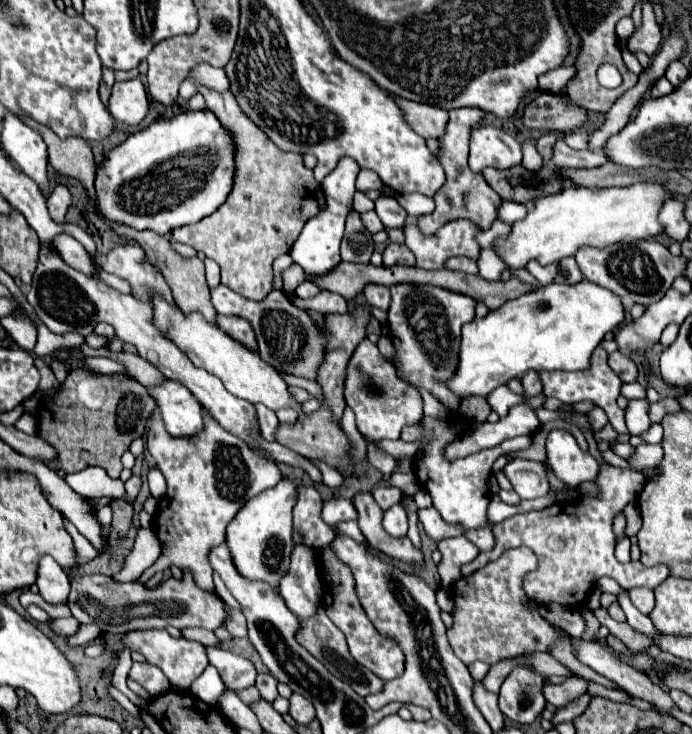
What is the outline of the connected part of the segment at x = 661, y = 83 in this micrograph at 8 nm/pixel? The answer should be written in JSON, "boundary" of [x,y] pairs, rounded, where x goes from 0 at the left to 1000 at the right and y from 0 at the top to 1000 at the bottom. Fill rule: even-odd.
{"boundary":[[[954,106],[954,109],[945,114],[945,120],[939,123],[939,134],[954,134],[954,131],[960,131],[960,128],[968,128],[971,123],[974,123],[971,114],[965,114],[962,106]]]}

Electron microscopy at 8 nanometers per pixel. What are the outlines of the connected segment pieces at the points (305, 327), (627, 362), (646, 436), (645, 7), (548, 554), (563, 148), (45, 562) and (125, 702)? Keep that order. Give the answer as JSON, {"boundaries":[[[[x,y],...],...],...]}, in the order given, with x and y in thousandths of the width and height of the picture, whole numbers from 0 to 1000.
{"boundaries":[[[[318,387],[303,395],[303,406],[315,428],[353,431],[364,439],[373,463],[373,480],[382,493],[393,496],[399,504],[419,507],[425,512],[436,512],[445,518],[457,515],[457,501],[462,499],[462,490],[468,485],[468,460],[454,444],[454,436],[442,425],[431,422],[408,395],[393,395],[379,411],[367,411]]],[[[890,477],[879,485],[879,496],[893,510],[893,515],[899,520],[919,520],[919,512],[922,512],[919,496],[905,482],[899,482],[896,477]]],[[[942,578],[939,586],[934,586],[934,589],[925,591],[925,597],[928,597],[934,605],[954,605],[954,599],[957,599],[957,586],[954,586],[951,578]]],[[[931,3],[928,5],[928,19],[931,19],[931,33],[928,38],[908,54],[908,68],[916,71],[931,71],[936,76],[945,76],[948,68],[954,65],[957,57],[957,44],[948,33],[945,16],[942,16],[942,5]]],[[[870,632],[864,640],[864,649],[858,659],[864,662],[864,676],[844,673],[838,684],[803,684],[801,689],[780,695],[780,698],[760,698],[740,706],[731,706],[723,714],[711,717],[714,728],[714,747],[705,752],[694,752],[688,763],[679,768],[668,768],[665,779],[671,785],[682,782],[688,774],[697,774],[707,766],[718,763],[737,747],[763,744],[777,757],[777,774],[763,779],[757,785],[756,801],[763,815],[777,820],[806,820],[821,828],[841,828],[847,823],[850,807],[858,798],[858,793],[870,785],[882,785],[893,790],[893,796],[902,804],[934,798],[948,801],[957,790],[968,785],[968,777],[962,768],[939,771],[934,774],[928,766],[908,766],[899,768],[887,757],[890,730],[884,725],[884,708],[893,698],[902,695],[902,689],[925,673],[925,665],[931,662],[931,649],[925,643],[908,640],[908,638],[890,638],[882,632]]],[[[812,191],[803,193],[801,199],[801,215],[798,221],[806,229],[864,229],[879,223],[879,213],[867,204],[867,207],[850,207],[850,204],[829,204],[821,196],[815,196]]],[[[61,757],[55,766],[55,782],[52,796],[58,801],[58,809],[72,823],[87,823],[98,817],[101,807],[101,787],[92,782],[90,771],[81,768],[75,757]]],[[[156,932],[156,943],[159,948],[176,962],[176,965],[192,975],[202,978],[202,969],[199,963],[195,962],[179,946],[168,940],[163,935],[159,935],[159,932]]]]}

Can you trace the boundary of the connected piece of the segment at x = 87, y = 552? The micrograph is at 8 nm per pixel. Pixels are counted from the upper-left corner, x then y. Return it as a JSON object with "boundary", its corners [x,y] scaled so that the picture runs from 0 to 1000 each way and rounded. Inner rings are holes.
{"boundary":[[[91,706],[92,717],[100,728],[104,728],[104,736],[107,736],[107,749],[110,749],[110,760],[113,760],[113,771],[121,771],[127,768],[130,763],[142,760],[142,752],[139,747],[133,747],[133,741],[113,725],[110,718],[95,706]]]}

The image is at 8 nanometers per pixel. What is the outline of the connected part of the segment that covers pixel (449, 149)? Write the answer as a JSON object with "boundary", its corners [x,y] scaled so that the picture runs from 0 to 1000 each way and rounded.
{"boundary":[[[659,147],[650,150],[650,166],[642,183],[642,191],[636,191],[639,204],[636,204],[636,223],[645,232],[645,251],[630,262],[627,275],[630,286],[616,294],[604,294],[604,308],[613,319],[630,316],[636,308],[642,308],[650,300],[659,297],[676,297],[688,305],[694,305],[699,313],[705,313],[717,297],[717,283],[723,281],[723,267],[699,251],[699,243],[694,237],[685,237],[676,229],[676,196],[679,196],[679,183],[694,166],[699,163],[699,153],[694,147]]]}

